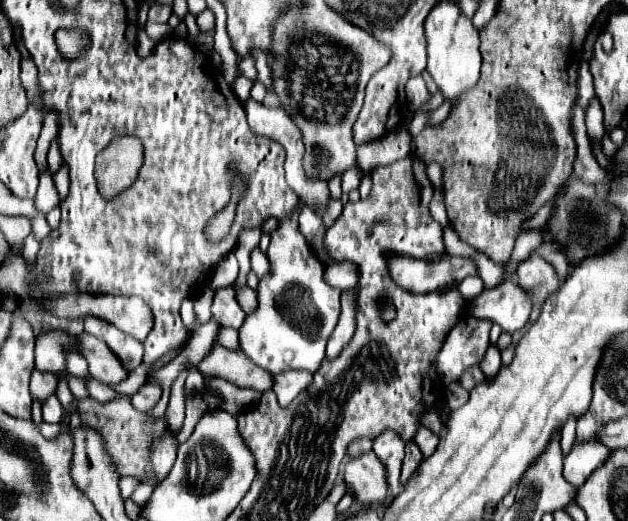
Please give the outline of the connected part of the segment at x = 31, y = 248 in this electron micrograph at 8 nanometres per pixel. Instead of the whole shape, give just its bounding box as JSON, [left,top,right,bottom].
[23,234,39,262]

